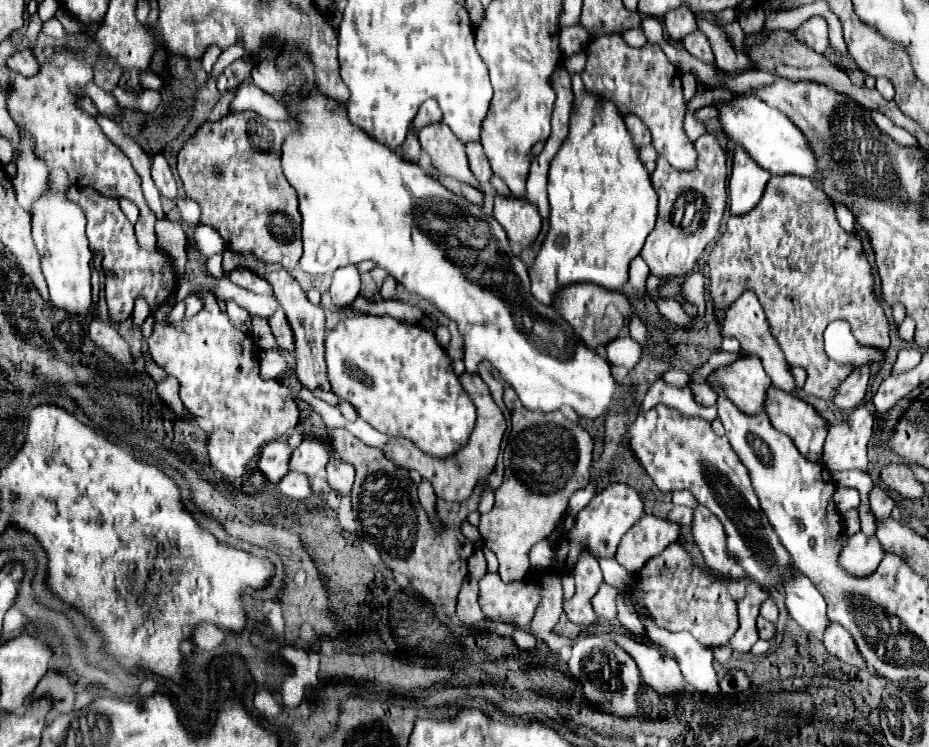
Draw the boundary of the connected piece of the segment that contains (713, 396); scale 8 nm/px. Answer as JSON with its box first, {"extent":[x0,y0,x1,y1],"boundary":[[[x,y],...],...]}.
{"extent":[690,383,717,407],"boundary":[[[690,383],[690,388],[695,401],[705,407],[716,404],[717,394],[706,383]]]}

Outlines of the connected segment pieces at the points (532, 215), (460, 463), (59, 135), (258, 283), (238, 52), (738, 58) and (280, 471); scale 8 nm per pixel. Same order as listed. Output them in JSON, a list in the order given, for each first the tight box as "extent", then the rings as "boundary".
[{"extent":[494,195,542,247],"boundary":[[[496,195],[494,217],[504,227],[510,243],[520,243],[522,247],[534,243],[542,229],[542,217],[526,197]]]},{"extent":[382,373,506,501],"boundary":[[[464,373],[460,377],[460,381],[464,381],[464,389],[468,391],[468,395],[472,397],[472,401],[476,403],[478,409],[478,419],[476,419],[476,427],[472,431],[472,437],[468,439],[466,447],[462,447],[454,457],[448,459],[432,459],[430,455],[422,453],[420,449],[416,449],[410,441],[402,441],[402,439],[392,439],[382,447],[384,457],[388,457],[388,461],[392,461],[394,465],[400,465],[404,469],[414,469],[418,471],[424,479],[428,479],[434,487],[434,493],[438,499],[444,501],[464,501],[470,497],[472,489],[478,483],[484,483],[486,477],[492,473],[502,443],[502,435],[506,431],[506,421],[504,415],[500,411],[500,407],[494,403],[486,383],[480,379],[480,375],[468,375]]]},{"extent":[8,44,156,249],"boundary":[[[65,44],[40,65],[36,76],[26,78],[18,73],[14,75],[12,93],[8,95],[8,111],[20,127],[32,133],[36,153],[46,161],[50,169],[66,169],[70,181],[78,187],[94,187],[106,197],[124,197],[136,203],[140,209],[140,217],[134,225],[138,245],[144,249],[156,249],[156,215],[144,201],[140,175],[134,171],[130,159],[122,153],[122,149],[102,133],[96,119],[76,107],[78,97],[70,89],[78,85],[84,87],[90,81],[92,67],[84,61],[84,49]]]},{"extent":[228,269,272,295],"boundary":[[[234,269],[234,271],[228,273],[228,279],[230,279],[234,285],[238,285],[238,287],[242,287],[242,289],[246,289],[246,291],[252,291],[252,293],[256,293],[256,295],[272,293],[270,285],[268,285],[264,279],[260,279],[260,277],[256,277],[254,273],[250,273],[248,269]]]},{"extent":[208,45,244,81],"boundary":[[[232,45],[232,47],[228,47],[222,55],[220,55],[220,59],[218,59],[218,63],[216,63],[216,67],[214,67],[214,71],[210,73],[208,79],[210,81],[216,80],[216,75],[220,73],[220,71],[224,71],[224,67],[228,67],[232,61],[236,61],[236,59],[240,59],[240,57],[244,57],[244,45]]]},{"extent":[698,17,750,73],"boundary":[[[698,17],[698,29],[708,37],[714,53],[714,63],[718,69],[730,73],[730,71],[748,71],[750,57],[742,51],[736,51],[736,47],[730,43],[730,39],[720,31],[720,27],[714,21],[708,21],[706,17]]]},{"extent":[258,441,292,485],"boundary":[[[272,441],[262,449],[258,467],[268,477],[268,481],[276,485],[290,473],[288,469],[290,457],[292,457],[292,449],[286,441]]]}]

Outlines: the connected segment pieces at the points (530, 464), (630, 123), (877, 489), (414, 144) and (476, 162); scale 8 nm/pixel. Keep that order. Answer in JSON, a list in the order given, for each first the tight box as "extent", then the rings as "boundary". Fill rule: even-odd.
[{"extent":[478,387,592,583],"boundary":[[[512,387],[504,391],[504,405],[512,415],[512,431],[504,449],[504,481],[496,489],[492,511],[480,515],[478,531],[498,557],[500,577],[510,583],[530,571],[528,553],[532,545],[548,539],[558,529],[572,493],[588,485],[592,437],[562,413],[524,409]]]},{"extent":[624,115,650,147],"boundary":[[[628,115],[628,117],[624,117],[624,121],[626,121],[626,127],[628,127],[628,131],[632,133],[632,137],[634,137],[634,143],[636,143],[636,147],[644,147],[644,145],[648,145],[650,143],[650,133],[648,133],[648,127],[640,121],[640,117],[636,117],[636,115]]]},{"extent":[870,483,894,517],"boundary":[[[874,483],[872,491],[870,491],[870,509],[872,509],[872,513],[876,517],[888,517],[892,507],[894,507],[894,501],[890,499],[890,495],[880,485]]]},{"extent":[404,133,420,163],"boundary":[[[408,133],[408,141],[406,141],[404,149],[406,149],[404,159],[410,159],[410,161],[418,163],[418,159],[420,159],[420,143],[418,143],[416,137],[412,137],[412,133]]]},{"extent":[466,141,492,183],"boundary":[[[470,141],[466,143],[466,155],[468,155],[468,161],[470,161],[470,169],[472,173],[476,175],[476,179],[480,183],[488,183],[490,177],[492,177],[492,169],[490,169],[490,163],[484,155],[484,149],[478,141]]]}]

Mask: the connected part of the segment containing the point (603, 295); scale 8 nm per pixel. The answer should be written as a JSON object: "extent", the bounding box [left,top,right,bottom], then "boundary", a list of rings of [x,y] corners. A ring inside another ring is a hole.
{"extent":[552,283,632,349],"boundary":[[[588,283],[568,285],[568,289],[560,289],[560,293],[556,293],[556,301],[552,301],[552,307],[560,317],[564,317],[564,321],[568,321],[574,333],[590,349],[598,349],[606,345],[610,339],[618,337],[620,329],[626,329],[632,317],[630,303],[622,293],[614,293],[600,285],[588,285]]]}

